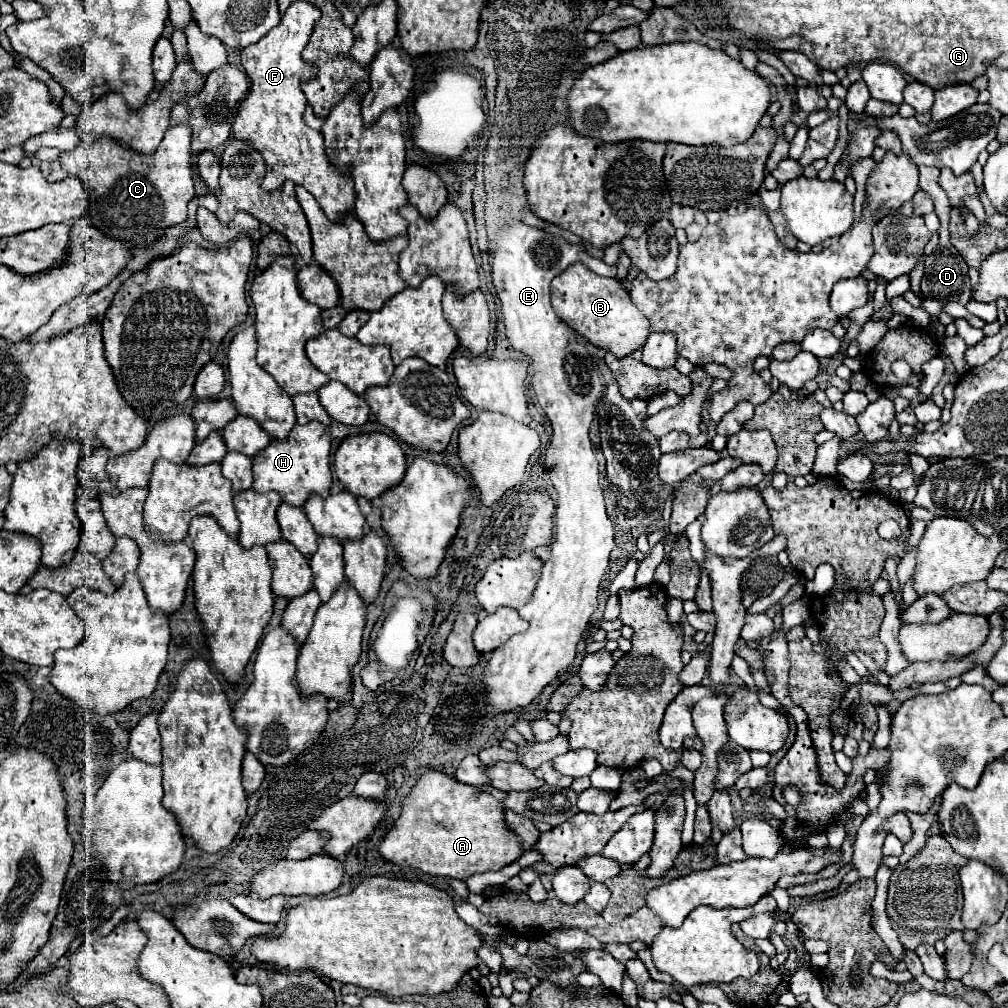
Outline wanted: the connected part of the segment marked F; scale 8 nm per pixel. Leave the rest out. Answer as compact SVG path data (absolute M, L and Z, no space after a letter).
M294 1L282 15L282 21L276 29L264 35L258 43L242 49L242 69L250 77L250 89L238 107L232 135L234 139L248 141L252 149L264 157L268 167L266 177L262 179L264 191L270 193L282 189L284 181L302 185L314 195L326 217L334 223L340 223L348 213L354 211L356 191L352 179L328 163L322 133L310 129L302 119L308 101L300 91L300 81L312 77L314 67L302 61L300 53L310 41L312 27L318 19L320 9L316 9L310 1Z

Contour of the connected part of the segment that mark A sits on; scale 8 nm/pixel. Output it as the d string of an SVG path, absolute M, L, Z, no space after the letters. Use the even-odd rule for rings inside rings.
M430 771L430 773L422 775L422 779L414 785L410 797L406 799L406 803L402 807L400 819L390 829L390 833L384 837L384 841L380 845L380 853L388 861L402 865L402 867L420 869L422 873L428 873L428 875L440 875L440 877L452 877L452 879L466 881L474 873L500 871L502 867L516 861L524 853L524 849L520 847L520 837L514 831L512 833L508 831L508 825L504 819L504 809L490 793L484 793L472 785L464 785L444 773ZM434 807L444 807L444 811L450 811L450 825L434 821L434 815L432 815Z

